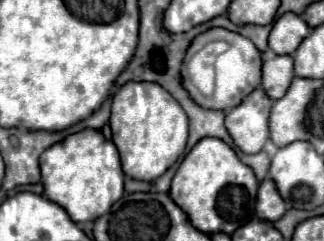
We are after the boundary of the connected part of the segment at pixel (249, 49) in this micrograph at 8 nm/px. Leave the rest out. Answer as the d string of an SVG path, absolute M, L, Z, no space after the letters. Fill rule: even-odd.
M212 27L200 35L194 37L194 41L190 43L188 47L188 53L194 53L194 51L200 51L206 43L210 41L216 41L216 39L224 39L230 43L230 49L224 51L218 59L216 59L216 89L214 89L214 97L212 99L206 99L202 97L196 87L186 79L182 81L184 89L190 93L190 97L204 109L220 109L220 111L228 111L228 109L234 109L242 103L242 99L246 95L250 95L256 87L260 87L260 81L262 81L262 53L256 49L256 45L248 39L248 37L242 37L238 33L232 33L228 29L222 29L222 27Z

